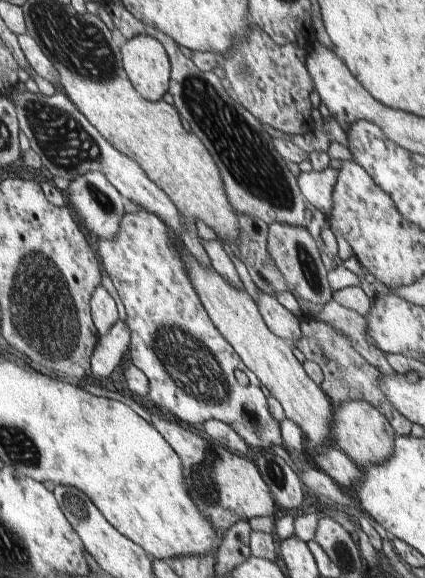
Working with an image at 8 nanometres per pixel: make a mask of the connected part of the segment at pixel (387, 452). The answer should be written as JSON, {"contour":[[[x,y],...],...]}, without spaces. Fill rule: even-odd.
{"contour":[[[344,401],[334,408],[334,443],[361,468],[386,463],[394,455],[396,431],[382,412],[367,401]]]}

